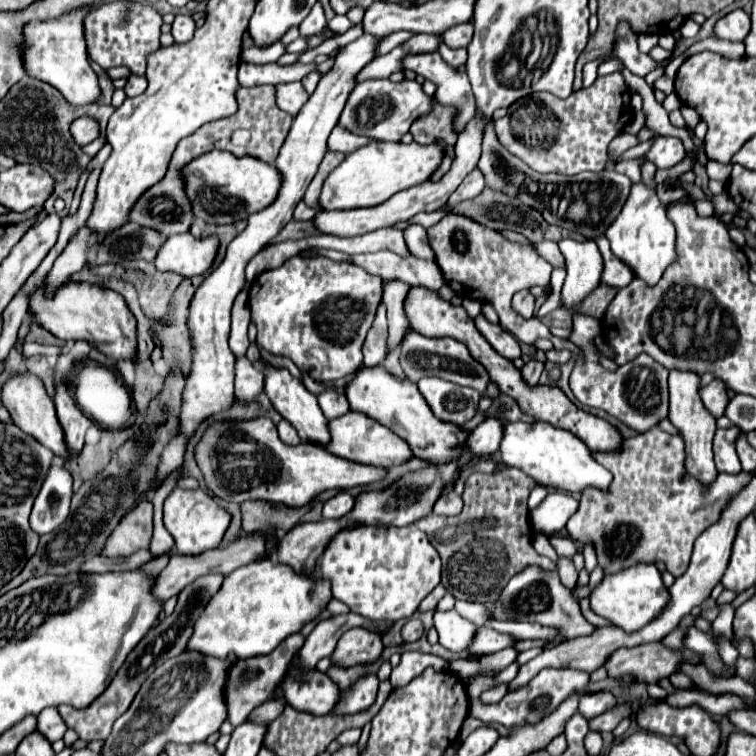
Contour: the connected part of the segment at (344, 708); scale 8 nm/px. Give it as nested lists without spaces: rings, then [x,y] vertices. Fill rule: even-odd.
[[[375,675],[359,679],[351,689],[343,689],[343,699],[335,705],[333,713],[361,713],[367,711],[377,697],[379,681]]]

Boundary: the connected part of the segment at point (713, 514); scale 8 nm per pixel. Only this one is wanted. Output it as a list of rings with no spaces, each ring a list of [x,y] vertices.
[[[659,427],[643,435],[625,439],[623,445],[615,451],[609,453],[593,451],[593,457],[597,457],[597,461],[613,473],[613,481],[609,485],[609,493],[601,493],[601,489],[585,489],[581,493],[579,509],[569,519],[569,535],[581,543],[585,541],[595,543],[597,561],[605,569],[605,573],[617,573],[637,563],[663,561],[673,577],[681,577],[689,565],[693,541],[709,525],[713,525],[713,521],[717,521],[721,509],[725,509],[725,505],[733,499],[733,495],[737,495],[753,479],[753,473],[745,471],[737,475],[719,473],[717,481],[713,481],[713,485],[705,489],[705,485],[701,485],[697,479],[685,473],[685,443],[681,441],[681,437],[673,437],[661,431]]]

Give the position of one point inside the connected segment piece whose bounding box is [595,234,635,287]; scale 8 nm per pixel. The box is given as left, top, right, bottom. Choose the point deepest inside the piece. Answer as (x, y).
(616, 274)

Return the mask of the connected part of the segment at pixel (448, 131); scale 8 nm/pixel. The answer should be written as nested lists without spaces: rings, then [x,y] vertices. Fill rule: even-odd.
[[[433,99],[433,109],[427,113],[427,117],[417,117],[409,133],[413,135],[413,141],[419,145],[431,145],[439,141],[443,141],[445,145],[455,145],[457,141],[457,131],[453,127],[455,117],[457,109],[445,107]]]

